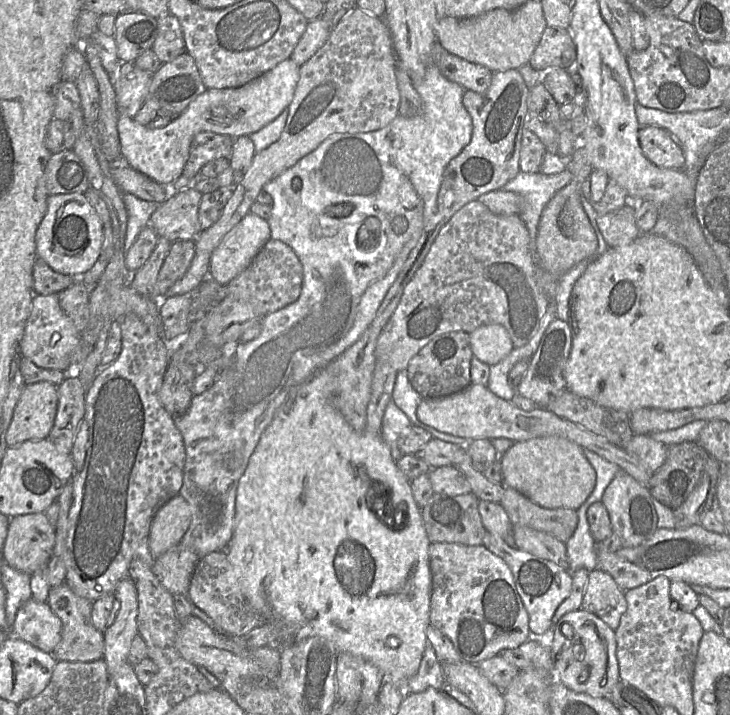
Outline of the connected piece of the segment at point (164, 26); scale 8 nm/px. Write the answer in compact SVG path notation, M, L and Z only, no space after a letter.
M168 13L157 19L158 35L152 49L161 64L171 62L186 52L184 37L178 19Z

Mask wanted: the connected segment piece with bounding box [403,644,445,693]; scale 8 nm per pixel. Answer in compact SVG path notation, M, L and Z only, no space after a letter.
M426 645L417 673L404 685L405 693L419 693L429 687L440 690L445 680L442 664L439 662L433 646Z

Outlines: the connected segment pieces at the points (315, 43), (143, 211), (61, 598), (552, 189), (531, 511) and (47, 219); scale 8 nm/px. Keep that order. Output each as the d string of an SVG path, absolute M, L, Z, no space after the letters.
M321 18L309 21L290 56L290 60L299 66L307 62L325 44L333 27Z
M123 194L122 200L128 215L126 244L130 249L139 233L149 226L150 216L161 203L145 201L132 194Z
M61 583L58 586L50 587L48 593L47 604L53 611L53 613L60 619L62 624L61 640L51 653L58 661L70 661L70 662L92 662L103 659L104 657L104 637L103 633L97 630L91 620L91 611L93 601L77 596L71 588L65 583Z
M569 170L558 174L546 175L538 173L524 173L509 181L502 189L511 191L523 199L521 214L530 237L530 249L536 257L538 226L542 212L554 195L568 186L573 181L573 175Z
M512 487L505 489L500 502L513 526L525 526L552 535L566 544L578 525L577 511L570 508L543 508Z
M84 194L48 196L47 210L36 231L37 258L60 274L79 279L97 261L103 243L103 224Z

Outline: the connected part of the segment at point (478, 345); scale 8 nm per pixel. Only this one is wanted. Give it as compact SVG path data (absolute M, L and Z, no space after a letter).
M484 325L469 334L474 356L489 367L501 362L514 349L508 331L502 325Z

